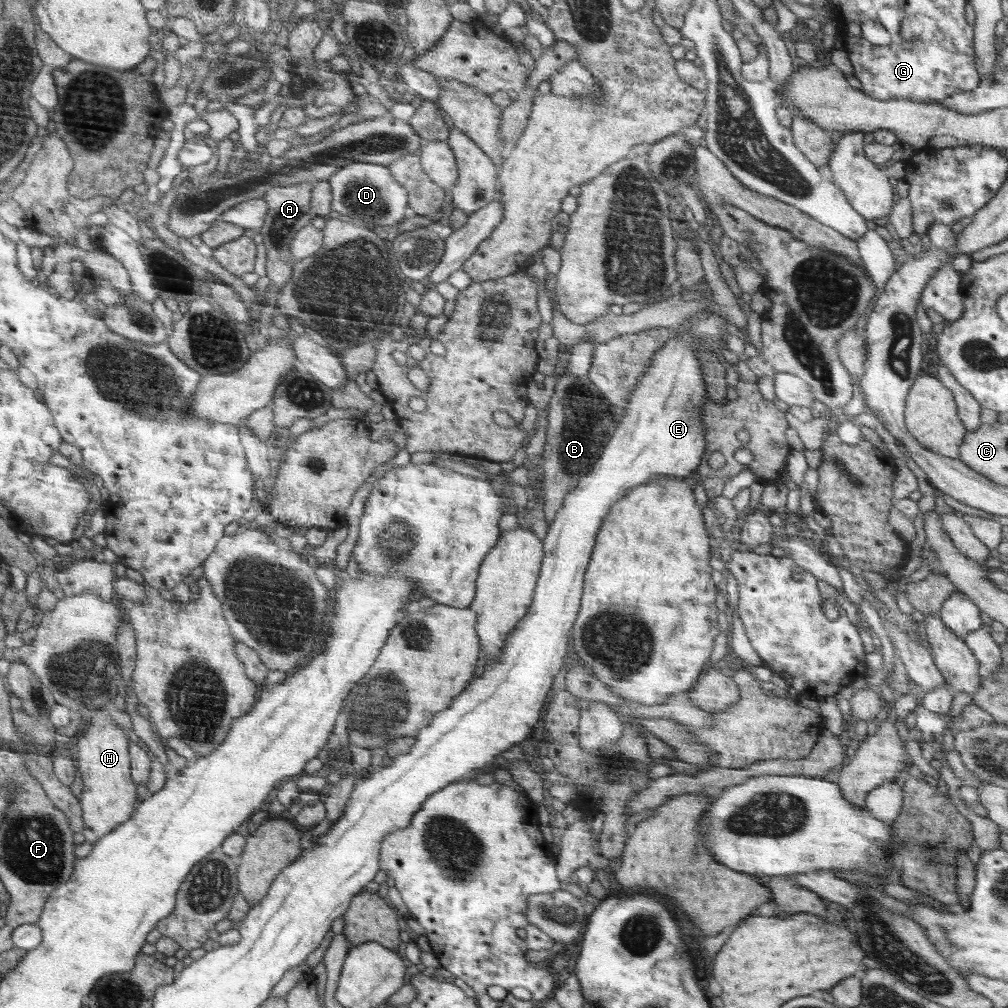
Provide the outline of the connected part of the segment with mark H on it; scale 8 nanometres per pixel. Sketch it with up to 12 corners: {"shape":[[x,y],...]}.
{"shape":[[103,709],[78,735],[86,841],[140,804],[132,733]]}

